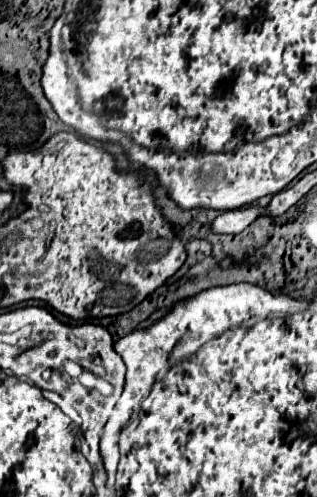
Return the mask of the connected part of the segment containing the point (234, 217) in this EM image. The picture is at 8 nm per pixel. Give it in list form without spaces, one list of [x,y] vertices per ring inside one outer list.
[[[252,204],[252,206],[244,208],[244,210],[242,208],[240,210],[228,210],[228,212],[220,214],[214,220],[212,230],[222,232],[222,234],[238,234],[260,216],[268,216],[268,208],[258,206],[258,204]]]

